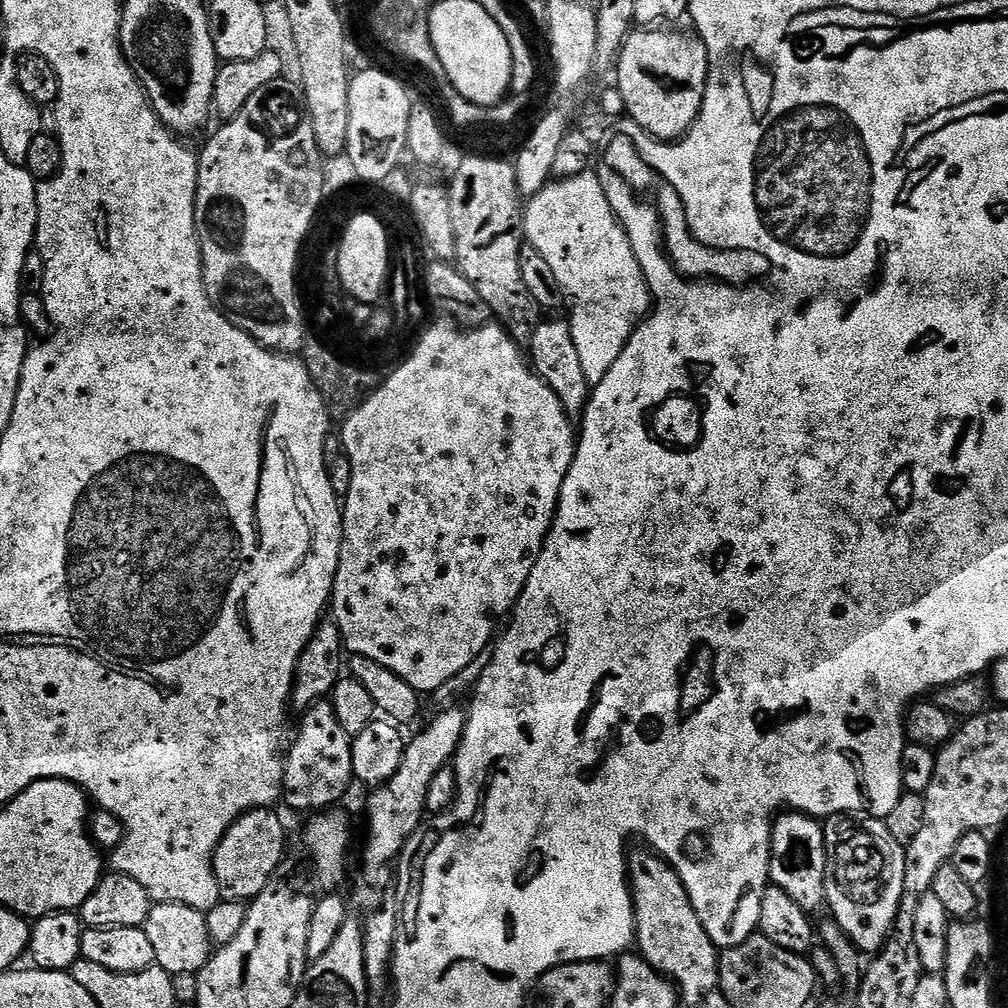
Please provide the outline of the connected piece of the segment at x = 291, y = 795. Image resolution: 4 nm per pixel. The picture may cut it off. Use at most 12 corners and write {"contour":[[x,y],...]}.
{"contour":[[331,701],[303,713],[283,803],[333,807],[353,783],[351,737]]}

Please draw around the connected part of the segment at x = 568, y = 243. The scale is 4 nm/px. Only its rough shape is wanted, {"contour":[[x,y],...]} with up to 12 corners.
{"contour":[[599,175],[524,209],[554,270],[586,382],[653,302]]}

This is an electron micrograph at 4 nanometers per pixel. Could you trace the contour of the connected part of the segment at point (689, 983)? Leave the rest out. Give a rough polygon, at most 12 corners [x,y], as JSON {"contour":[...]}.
{"contour":[[628,857],[639,955],[685,1005],[720,987],[720,952],[680,875]]}

